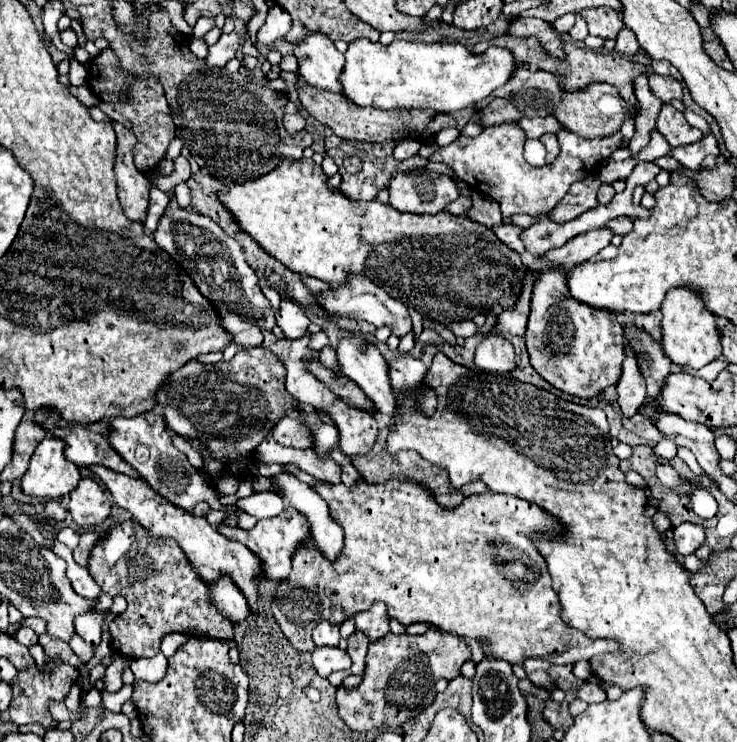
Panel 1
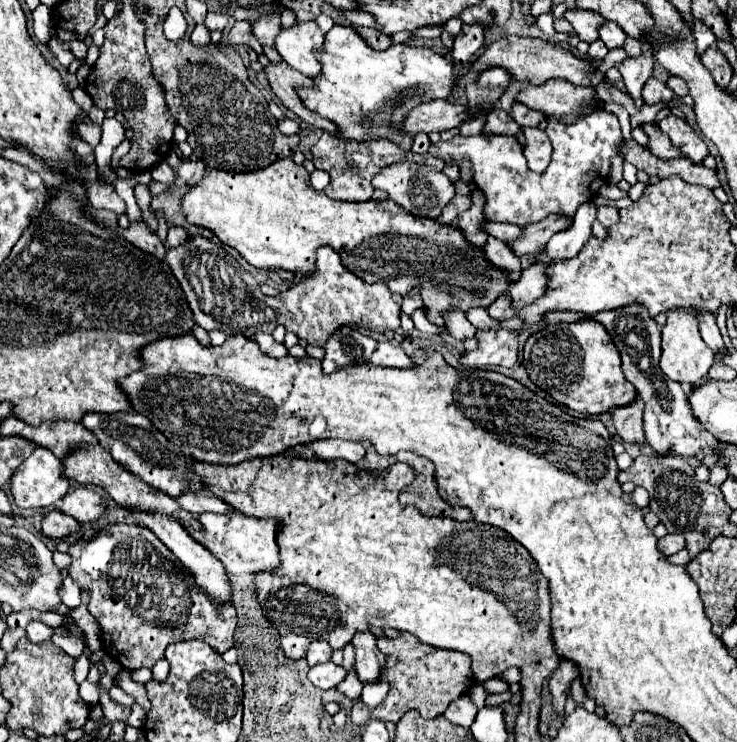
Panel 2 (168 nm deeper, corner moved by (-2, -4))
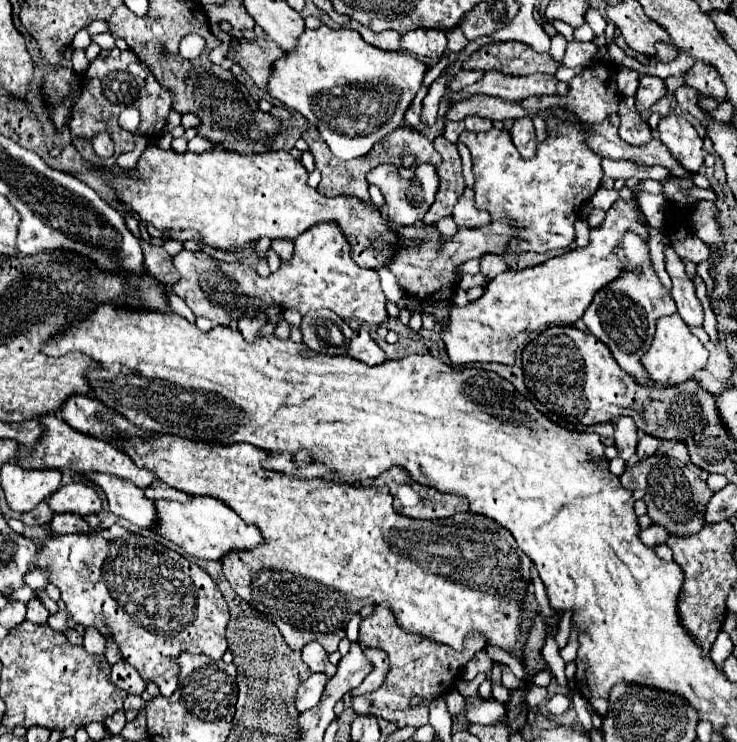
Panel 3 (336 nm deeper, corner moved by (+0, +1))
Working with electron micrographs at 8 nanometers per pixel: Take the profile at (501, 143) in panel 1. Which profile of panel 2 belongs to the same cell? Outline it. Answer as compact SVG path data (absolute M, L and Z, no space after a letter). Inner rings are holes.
M605 110L601 112L593 112L581 120L577 120L577 124L559 124L557 122L557 136L563 136L563 148L557 148L557 172L543 172L543 174L533 174L527 166L525 154L521 144L517 142L515 136L505 136L505 134L479 134L479 136L455 136L447 142L437 142L429 148L429 152L449 164L461 164L461 160L469 160L471 168L473 168L473 184L485 194L485 218L493 220L493 222L511 222L511 224L535 224L543 218L547 218L549 214L557 212L563 216L575 216L577 208L583 202L589 202L591 196L595 194L595 190L591 192L591 186L595 184L595 180L599 178L599 188L607 182L607 174L611 170L611 158L621 154L621 146L625 142L625 138L621 136L621 128L619 128L619 120L615 114L609 114Z

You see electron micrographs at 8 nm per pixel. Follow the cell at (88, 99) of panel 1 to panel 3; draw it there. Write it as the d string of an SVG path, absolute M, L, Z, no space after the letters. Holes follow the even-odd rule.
M99 133L95 139L93 139L93 147L95 147L95 153L99 157L111 157L113 155L113 141L107 133Z

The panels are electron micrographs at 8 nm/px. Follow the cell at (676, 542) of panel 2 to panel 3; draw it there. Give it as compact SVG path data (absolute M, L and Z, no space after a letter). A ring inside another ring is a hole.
M651 523L647 529L639 531L639 537L641 537L641 541L647 547L655 547L657 543L665 543L665 539L669 537L669 533L663 527L659 527L657 523Z

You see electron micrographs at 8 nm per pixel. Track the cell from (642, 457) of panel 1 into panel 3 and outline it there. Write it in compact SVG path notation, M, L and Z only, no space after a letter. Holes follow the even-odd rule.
M653 455L643 463L635 463L633 467L625 469L625 473L621 475L621 483L629 491L635 491L635 487L643 487L645 493L643 501L647 505L647 515L651 517L653 523L659 523L671 535L687 535L701 531L705 527L705 505L711 499L711 491L707 483L699 479L689 467L683 467L681 461Z

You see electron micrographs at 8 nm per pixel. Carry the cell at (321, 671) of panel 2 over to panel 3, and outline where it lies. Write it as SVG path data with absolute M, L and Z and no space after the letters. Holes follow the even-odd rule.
M313 673L295 693L295 709L299 713L315 707L321 699L321 693L323 693L323 687L327 683L327 677L325 675L319 675L319 673Z

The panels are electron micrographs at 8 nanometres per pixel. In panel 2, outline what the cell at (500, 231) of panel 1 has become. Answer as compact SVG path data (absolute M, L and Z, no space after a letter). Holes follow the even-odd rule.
M493 236L487 238L487 244L485 244L485 256L487 256L489 262L493 262L493 266L503 268L503 270L507 270L507 272L521 270L519 258L517 258L515 252L511 250L511 246L505 244L503 240L493 238Z

